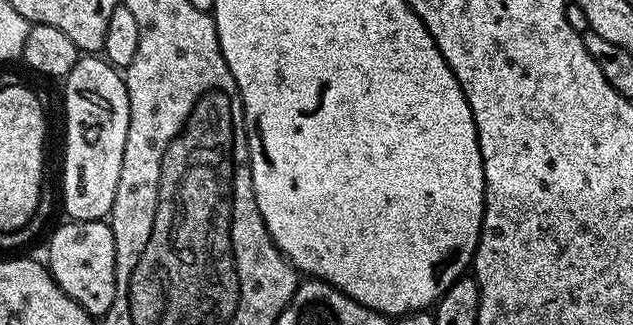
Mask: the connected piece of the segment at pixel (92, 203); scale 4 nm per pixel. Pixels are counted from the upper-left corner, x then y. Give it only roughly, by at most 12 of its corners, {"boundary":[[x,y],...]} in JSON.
{"boundary":[[102,56],[67,73],[63,206],[113,208],[129,96]]}

